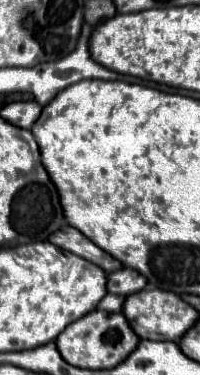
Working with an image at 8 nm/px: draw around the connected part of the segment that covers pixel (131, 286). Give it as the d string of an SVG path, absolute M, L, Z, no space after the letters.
M120 269L116 273L108 275L108 293L116 293L116 295L132 295L136 291L142 291L148 285L148 279L144 275L140 275L134 269Z

